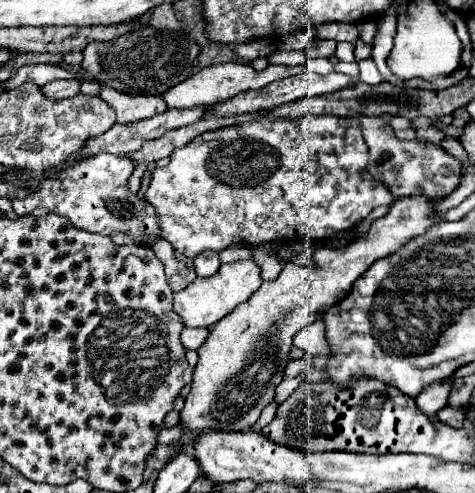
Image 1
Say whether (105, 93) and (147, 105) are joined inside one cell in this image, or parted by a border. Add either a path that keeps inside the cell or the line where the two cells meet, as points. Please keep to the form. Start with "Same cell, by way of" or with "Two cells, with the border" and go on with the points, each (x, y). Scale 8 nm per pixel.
Same cell, by way of (126, 102)

